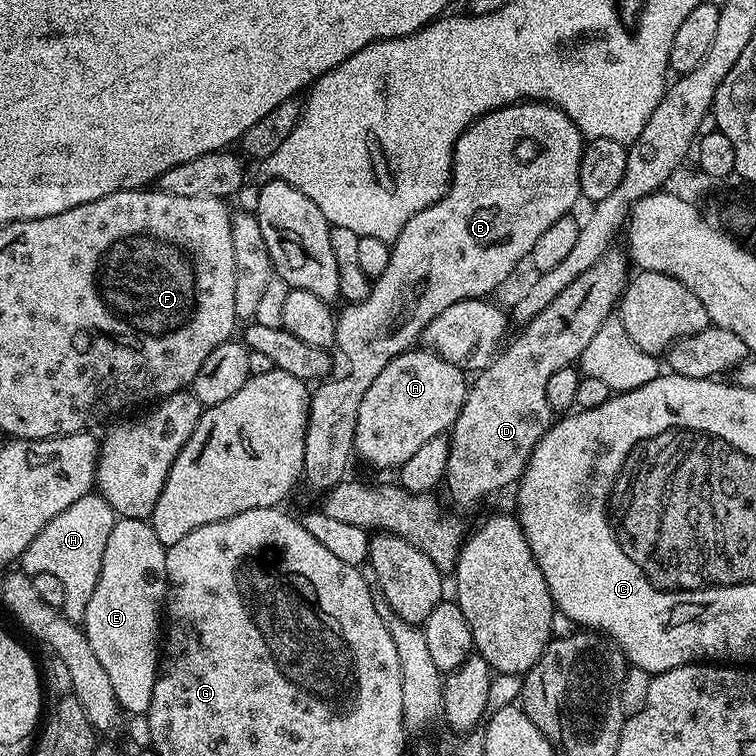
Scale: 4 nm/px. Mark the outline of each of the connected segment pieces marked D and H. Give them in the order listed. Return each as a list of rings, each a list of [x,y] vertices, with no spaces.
[[[609,250],[594,262],[584,274],[566,286],[541,313],[525,323],[519,330],[520,337],[509,339],[506,347],[492,359],[490,366],[475,373],[468,385],[466,402],[450,429],[450,458],[446,473],[448,496],[460,506],[468,506],[488,496],[491,492],[511,489],[524,475],[532,451],[554,423],[550,402],[546,402],[546,381],[558,370],[575,365],[590,346],[594,334],[603,329],[605,322],[619,305],[620,296],[630,279],[630,261],[623,251]]]
[[[100,495],[83,496],[74,506],[66,506],[66,510],[49,522],[20,555],[18,564],[25,576],[51,572],[63,583],[66,598],[62,611],[70,620],[83,621],[86,602],[90,602],[90,594],[94,594],[102,570],[102,550],[106,550],[106,538],[110,538],[110,530],[114,530],[117,519],[110,502]]]

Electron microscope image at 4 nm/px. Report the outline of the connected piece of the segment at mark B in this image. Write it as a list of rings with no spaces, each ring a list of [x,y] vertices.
[[[525,100],[519,104],[508,104],[504,108],[487,112],[484,116],[479,116],[461,134],[452,151],[452,182],[448,185],[448,190],[444,193],[443,198],[430,206],[426,206],[426,210],[414,214],[414,218],[410,218],[410,222],[406,222],[406,226],[402,226],[398,238],[391,241],[390,244],[392,250],[390,263],[386,266],[384,273],[377,280],[372,281],[372,289],[368,297],[357,304],[345,303],[343,305],[344,309],[339,309],[336,318],[335,347],[337,349],[340,348],[345,362],[348,363],[349,370],[352,371],[352,376],[338,377],[339,375],[337,375],[327,382],[317,383],[311,389],[308,398],[308,425],[306,426],[306,438],[304,439],[304,474],[302,480],[305,485],[308,483],[317,494],[323,494],[349,475],[348,463],[354,460],[356,427],[358,426],[358,406],[362,406],[362,398],[366,395],[366,390],[370,390],[370,382],[374,382],[374,378],[378,378],[378,374],[382,374],[382,370],[386,370],[387,364],[394,358],[398,358],[398,354],[409,351],[421,339],[426,326],[430,322],[434,322],[434,318],[438,318],[438,314],[442,314],[442,310],[447,310],[449,306],[454,306],[454,302],[491,297],[493,295],[491,292],[499,284],[506,283],[508,275],[523,260],[525,263],[529,259],[534,242],[538,242],[538,238],[544,231],[549,226],[554,226],[554,222],[558,222],[563,216],[569,215],[573,211],[574,202],[581,195],[579,188],[579,166],[582,162],[585,145],[586,137],[578,130],[578,126],[574,126],[574,122],[562,109],[557,108],[554,104],[546,104],[539,100]]]

